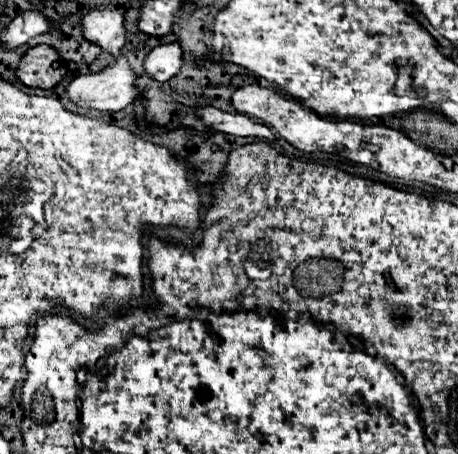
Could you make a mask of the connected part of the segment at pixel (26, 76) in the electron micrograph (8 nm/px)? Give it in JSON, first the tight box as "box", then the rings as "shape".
{"box":[17,44,69,90],"shape":[[[37,44],[29,48],[17,68],[17,76],[25,86],[45,90],[51,90],[61,84],[67,72],[69,66],[65,64],[65,60],[53,46],[47,44]]]}

